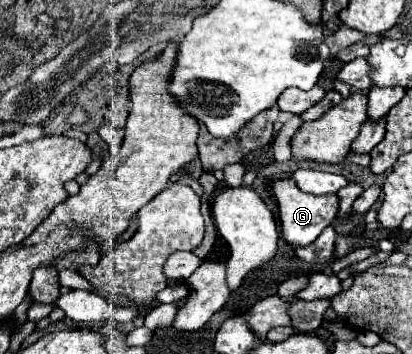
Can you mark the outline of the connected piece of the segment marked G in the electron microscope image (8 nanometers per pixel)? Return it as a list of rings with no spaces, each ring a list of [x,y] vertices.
[[[285,178],[285,180],[275,180],[271,184],[271,190],[275,194],[275,200],[279,204],[279,220],[281,220],[281,236],[291,244],[291,246],[309,246],[321,232],[323,228],[327,228],[335,216],[337,216],[337,208],[339,208],[339,200],[335,194],[331,196],[315,196],[315,194],[307,194],[303,190],[299,190],[299,186],[295,186],[293,180]]]

